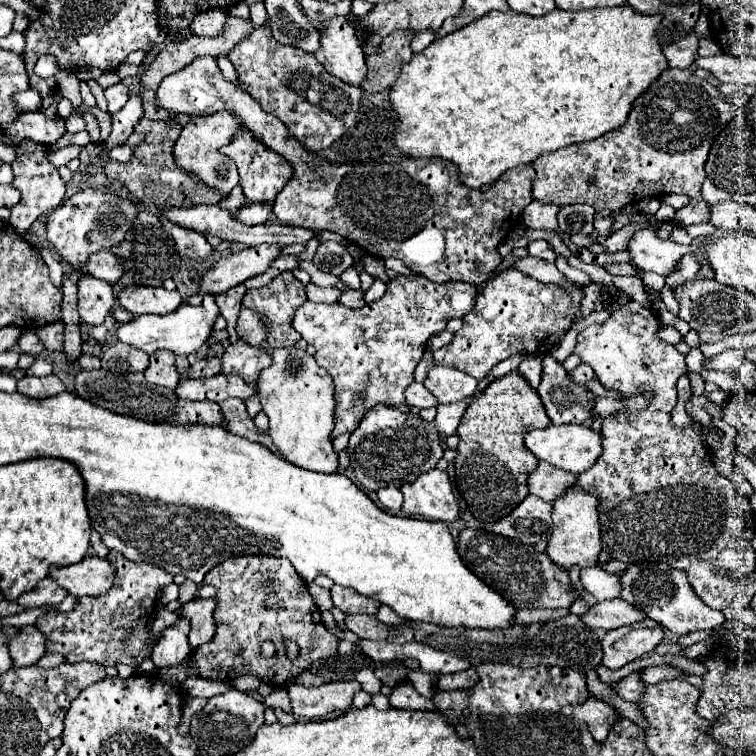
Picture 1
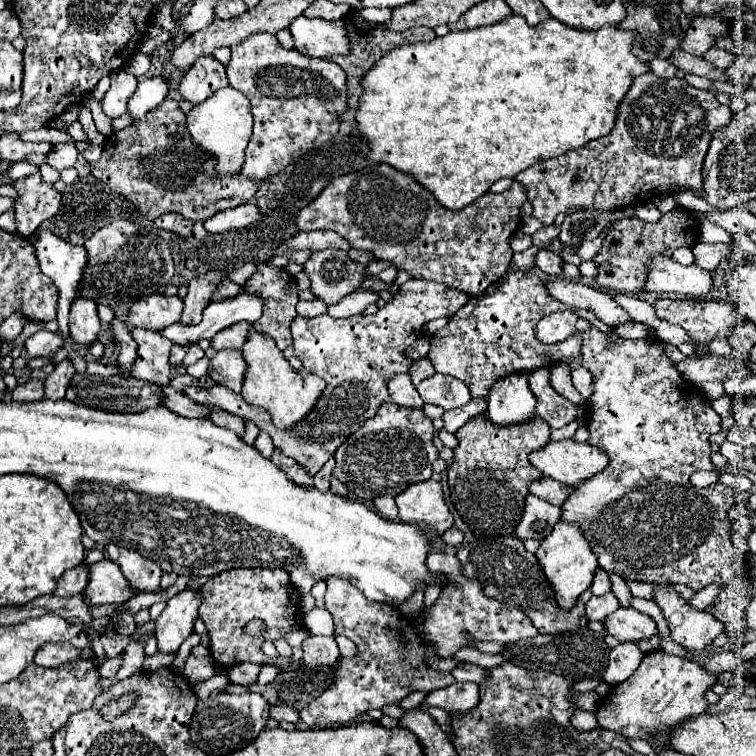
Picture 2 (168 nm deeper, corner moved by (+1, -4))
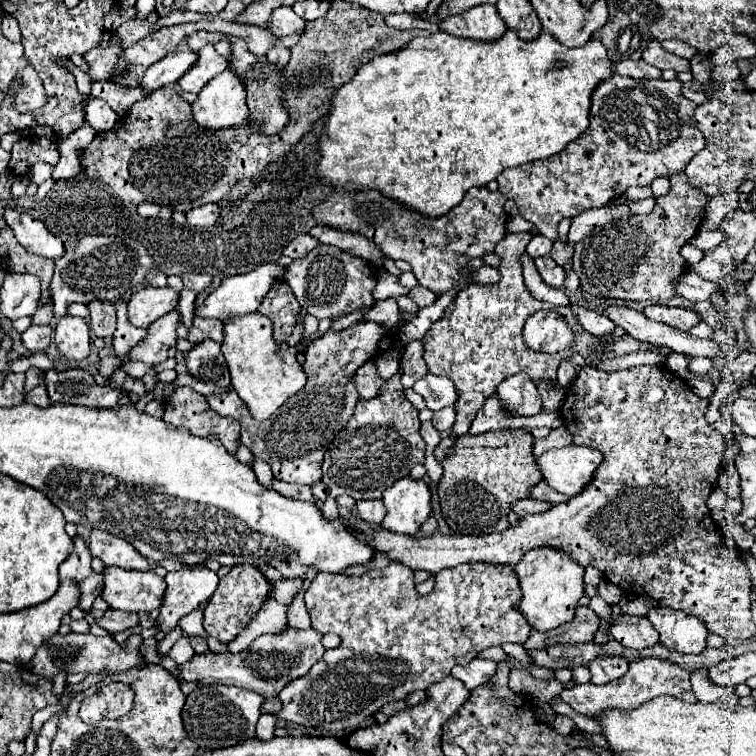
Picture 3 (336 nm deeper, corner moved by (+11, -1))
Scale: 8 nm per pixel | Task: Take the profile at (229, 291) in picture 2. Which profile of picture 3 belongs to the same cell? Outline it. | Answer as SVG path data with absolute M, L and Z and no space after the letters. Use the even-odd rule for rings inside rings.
M185 274L185 276L181 276L181 278L183 278L185 288L191 288L191 290L195 290L195 292L201 292L201 290L205 290L205 288L211 284L209 274Z

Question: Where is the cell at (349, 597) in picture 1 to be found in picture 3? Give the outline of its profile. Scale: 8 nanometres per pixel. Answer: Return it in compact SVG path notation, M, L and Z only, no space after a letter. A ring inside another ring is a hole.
M391 562L389 566L385 568L379 568L379 570L371 570L367 574L363 574L361 578L359 576L335 576L335 574L327 574L327 572L319 572L317 578L311 582L309 590L305 592L305 604L307 604L307 612L311 616L311 626L319 632L335 632L339 634L341 638L341 644L333 650L327 650L325 656L301 678L293 680L289 686L285 686L281 692L279 692L279 700L281 700L281 710L275 714L279 720L285 720L285 722L293 722L293 724L301 724L301 726L307 726L307 728L313 728L315 732L321 732L321 736L333 736L333 738L339 738L339 740L345 740L349 738L349 734L353 734L353 730L361 728L369 718L373 718L381 708L383 704L387 702L395 702L395 700L407 700L407 696L415 690L427 690L431 684L443 680L445 676L451 674L451 668L457 666L457 664L467 664L471 662L473 658L477 658L477 654L489 646L501 646L505 642L517 642L517 644L523 644L527 638L529 638L529 632L531 632L531 626L525 622L523 614L519 614L519 610L515 610L515 604L521 600L521 590L519 590L519 582L517 582L517 576L513 572L511 566L493 566L493 564L459 564L455 566L453 570L441 570L437 574L437 582L435 582L435 588L431 594L427 596L421 596L417 594L415 590L415 584L413 584L413 572L409 572L407 566L403 564L397 564L397 562Z

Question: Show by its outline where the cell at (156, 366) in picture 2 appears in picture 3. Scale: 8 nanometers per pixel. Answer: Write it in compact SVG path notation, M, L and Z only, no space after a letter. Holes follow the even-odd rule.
M117 300L115 304L117 304L117 330L113 334L113 348L115 348L115 354L123 358L135 344L141 342L141 338L145 336L145 330L129 324L125 300Z

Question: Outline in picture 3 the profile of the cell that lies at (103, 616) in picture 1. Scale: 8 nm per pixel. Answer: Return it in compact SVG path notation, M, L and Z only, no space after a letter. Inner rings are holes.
M91 530L89 550L93 556L101 558L105 566L119 566L127 570L149 570L149 562L129 546L129 542L105 534L105 530Z

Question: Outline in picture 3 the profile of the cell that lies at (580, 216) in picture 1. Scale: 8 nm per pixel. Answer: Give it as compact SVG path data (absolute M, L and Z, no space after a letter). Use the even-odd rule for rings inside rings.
M559 240L553 242L553 250L551 250L551 258L563 266L567 262L571 262L571 256L573 256L573 246L571 244L561 244Z

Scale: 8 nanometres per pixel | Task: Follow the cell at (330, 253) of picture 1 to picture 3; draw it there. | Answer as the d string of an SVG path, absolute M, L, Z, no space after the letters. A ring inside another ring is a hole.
M319 244L305 258L293 260L285 272L285 282L291 286L301 308L317 320L339 320L341 316L371 308L375 304L373 290L377 284L377 276L371 264L327 244Z

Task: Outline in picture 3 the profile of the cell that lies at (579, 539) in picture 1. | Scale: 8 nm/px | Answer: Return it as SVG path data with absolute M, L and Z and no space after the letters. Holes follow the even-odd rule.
M529 550L515 566L521 586L521 600L517 602L517 610L539 632L549 632L571 622L577 602L583 596L583 570L583 566L579 566L575 560L571 560L567 554L561 554L559 550Z

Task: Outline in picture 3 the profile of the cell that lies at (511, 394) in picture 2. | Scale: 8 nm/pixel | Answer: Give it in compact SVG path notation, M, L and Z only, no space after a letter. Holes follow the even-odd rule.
M491 396L481 408L481 414L475 416L475 420L471 422L469 434L485 434L489 430L499 430L499 428L535 428L535 426L545 426L545 428L555 430L563 426L563 422L557 412L543 414L543 416L513 418L509 412L501 408L501 402L495 396Z

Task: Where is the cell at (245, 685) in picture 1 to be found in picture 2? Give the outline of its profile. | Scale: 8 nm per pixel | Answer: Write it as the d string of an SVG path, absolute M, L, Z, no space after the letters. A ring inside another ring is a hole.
M239 663L239 665L233 665L227 675L229 675L229 681L235 683L235 685L253 685L257 683L257 675L259 675L259 669L261 665L255 665L255 663Z

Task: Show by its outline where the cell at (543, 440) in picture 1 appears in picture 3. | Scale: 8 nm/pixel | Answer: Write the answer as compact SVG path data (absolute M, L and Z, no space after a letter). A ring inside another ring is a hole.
M575 444L559 450L547 450L537 458L539 470L547 484L569 498L589 486L601 462L603 454L599 450Z

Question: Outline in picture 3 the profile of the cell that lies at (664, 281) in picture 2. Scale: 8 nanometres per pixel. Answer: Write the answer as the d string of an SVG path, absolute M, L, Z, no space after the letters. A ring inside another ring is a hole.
M685 270L679 276L675 290L677 296L683 296L691 302L699 302L699 300L711 300L711 296L719 290L719 286L709 280L703 280L699 274L695 274L695 270Z

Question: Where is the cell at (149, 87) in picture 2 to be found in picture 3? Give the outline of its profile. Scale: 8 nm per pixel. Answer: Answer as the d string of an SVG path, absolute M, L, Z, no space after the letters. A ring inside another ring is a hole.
M193 50L169 54L169 56L165 56L163 60L159 60L157 64L153 64L153 66L145 72L141 86L153 92L153 90L157 90L157 88L161 88L161 86L173 84L173 82L177 82L195 62L197 62L197 52L193 52Z

